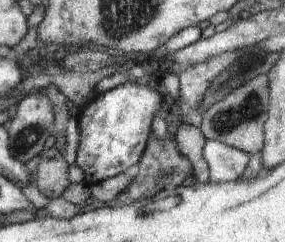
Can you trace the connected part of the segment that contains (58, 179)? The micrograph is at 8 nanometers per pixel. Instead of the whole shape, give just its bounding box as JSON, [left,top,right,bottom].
[34,147,70,198]

